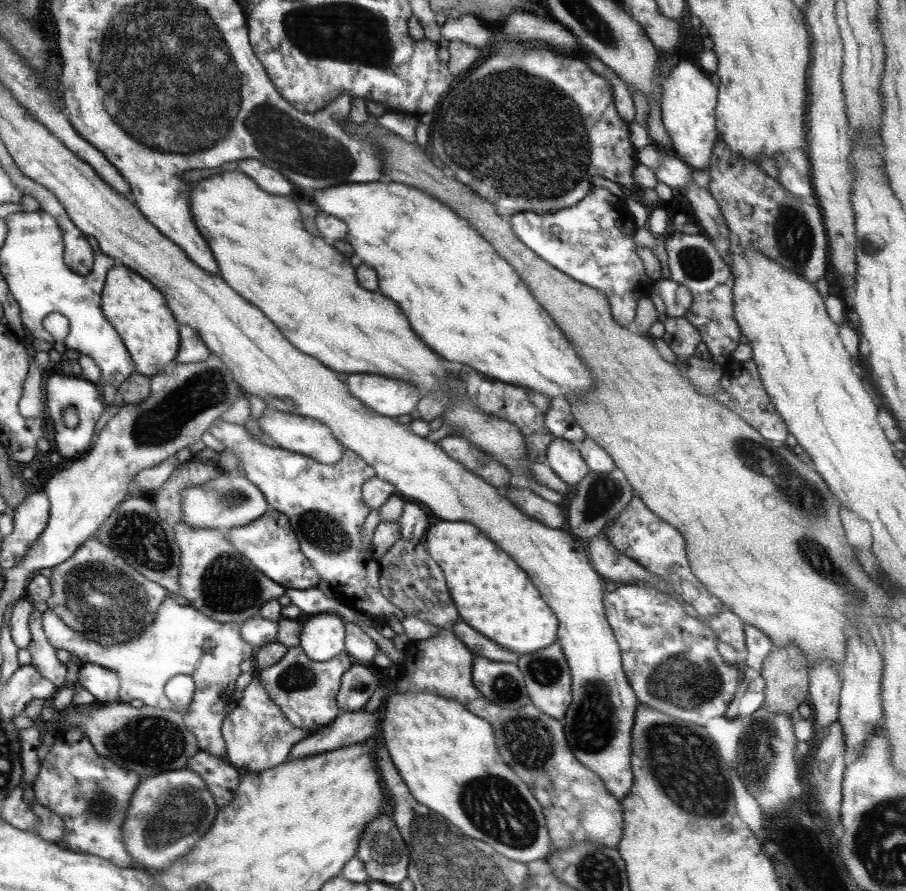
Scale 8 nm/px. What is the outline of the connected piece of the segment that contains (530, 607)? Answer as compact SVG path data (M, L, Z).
M437 522L424 534L422 542L431 560L439 564L459 618L495 644L515 652L529 654L556 640L558 620L545 606L535 586L513 560L493 542L465 522Z

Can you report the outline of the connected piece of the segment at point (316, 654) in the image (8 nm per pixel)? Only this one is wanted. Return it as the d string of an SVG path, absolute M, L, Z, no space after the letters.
M311 615L300 627L298 645L313 662L327 662L344 652L344 621L335 615Z

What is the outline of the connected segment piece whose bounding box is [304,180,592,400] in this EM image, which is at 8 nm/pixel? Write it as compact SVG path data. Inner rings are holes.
M383 180L366 182L363 184L341 184L341 186L331 186L321 190L313 190L311 194L304 194L306 198L311 200L313 206L321 213L325 213L338 218L346 226L346 242L353 248L355 256L361 260L363 266L369 266L377 272L377 284L379 284L379 292L387 298L391 298L401 312L405 314L405 318L409 320L411 330L419 336L421 342L431 349L437 356L449 362L460 362L463 365L470 366L475 372L479 372L489 378L507 383L516 387L523 387L533 392L541 393L550 399L555 397L568 400L569 397L578 397L580 394L588 393L592 385L591 378L579 358L573 354L573 350L569 348L569 344L565 342L565 338L561 336L559 327L554 320L547 314L546 310L532 297L528 288L522 283L512 266L501 258L496 250L464 219L453 213L447 206L439 204L437 200L433 200L431 196L425 194L425 191L419 190L417 187L403 186L397 182L389 182L383 184Z

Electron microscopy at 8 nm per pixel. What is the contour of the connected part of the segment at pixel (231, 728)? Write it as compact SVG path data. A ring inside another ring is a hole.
M254 676L242 691L241 698L232 705L232 710L222 720L220 733L225 743L223 758L229 765L243 772L261 772L285 762L289 749L313 732L314 730L293 728L274 702L269 700Z

